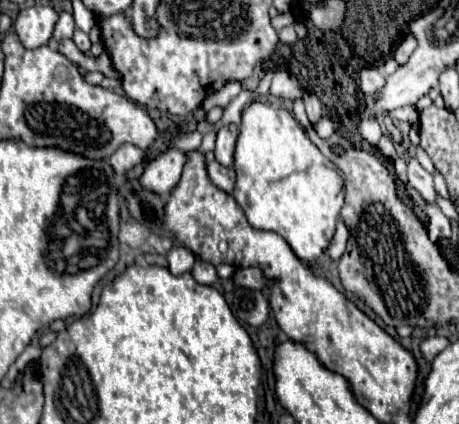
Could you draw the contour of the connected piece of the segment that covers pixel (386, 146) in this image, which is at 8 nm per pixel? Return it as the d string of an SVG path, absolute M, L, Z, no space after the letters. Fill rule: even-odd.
M382 136L382 140L380 140L380 144L378 144L378 150L386 156L386 158L390 158L390 160L396 160L396 146L394 146L394 142L388 138L388 136Z

